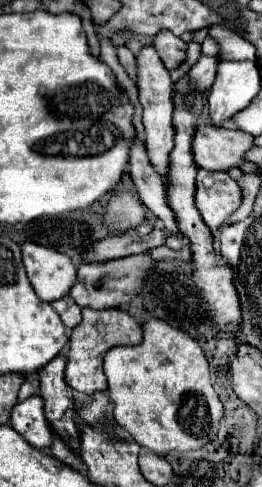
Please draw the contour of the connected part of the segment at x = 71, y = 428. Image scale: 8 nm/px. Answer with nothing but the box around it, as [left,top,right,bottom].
[37,353,79,439]

